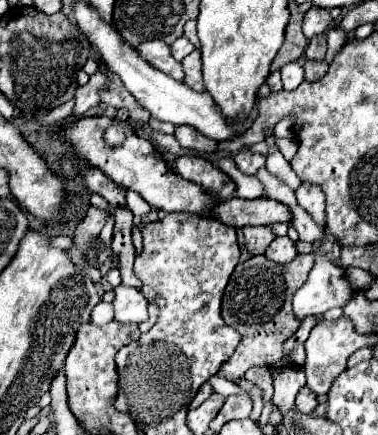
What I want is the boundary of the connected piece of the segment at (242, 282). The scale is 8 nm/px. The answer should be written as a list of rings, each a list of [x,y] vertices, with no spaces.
[[[263,254],[237,264],[223,294],[221,318],[225,320],[227,326],[233,326],[241,334],[241,342],[235,354],[225,364],[221,364],[217,372],[219,376],[237,382],[251,366],[275,368],[281,360],[287,360],[297,368],[305,364],[305,350],[303,354],[285,354],[283,344],[297,332],[301,324],[293,314],[291,300],[293,294],[305,284],[311,268],[313,268],[313,254],[305,254],[305,256],[299,254],[289,264],[277,264],[265,258]]]

